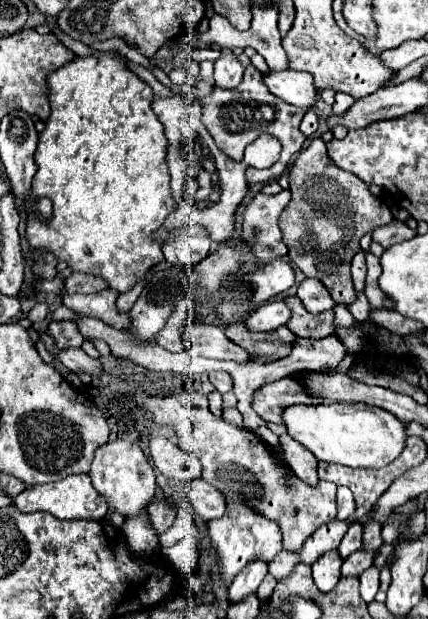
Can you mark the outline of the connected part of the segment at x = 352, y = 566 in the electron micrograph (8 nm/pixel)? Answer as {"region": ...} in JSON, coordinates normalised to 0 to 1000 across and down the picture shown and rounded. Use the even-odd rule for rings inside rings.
{"region":[[[832,890],[822,893],[818,900],[804,903],[804,913],[799,913],[799,929],[813,932],[813,929],[827,929],[836,932],[846,922],[864,919],[874,913],[874,900],[879,900],[879,890]]]}

